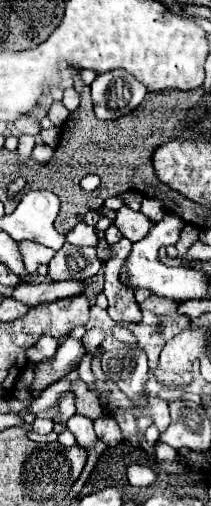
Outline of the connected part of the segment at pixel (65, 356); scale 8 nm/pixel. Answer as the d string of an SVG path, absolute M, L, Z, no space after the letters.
M66 337L64 343L58 347L56 355L50 361L42 361L34 369L34 381L32 381L34 393L42 393L48 385L64 379L74 367L78 367L84 353L86 351L84 351L80 341L76 341L72 337Z

